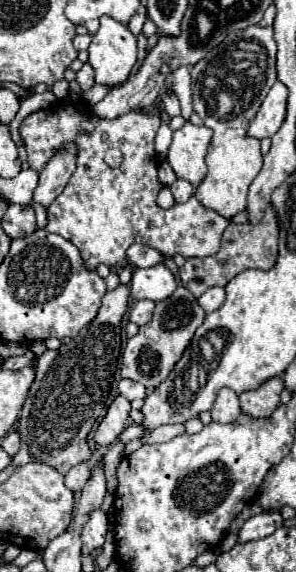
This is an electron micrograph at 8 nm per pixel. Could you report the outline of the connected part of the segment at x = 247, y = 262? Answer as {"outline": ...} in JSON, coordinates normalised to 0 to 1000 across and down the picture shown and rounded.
{"outline":[[[919,355],[905,358],[892,379],[865,393],[851,393],[851,390],[824,390],[824,393],[777,390],[750,411],[750,432],[730,446],[709,446],[689,453],[655,449],[655,453],[635,453],[608,467],[601,481],[608,481],[615,498],[669,519],[703,502],[723,502],[723,498],[757,502],[791,481],[804,481],[824,470],[919,470],[932,460],[932,449],[939,449],[939,407],[946,407],[939,379],[932,379],[932,365]]]}

